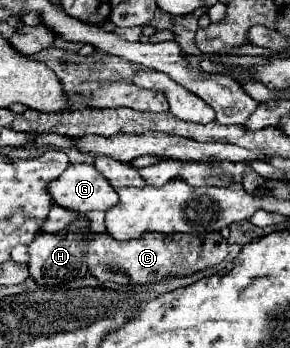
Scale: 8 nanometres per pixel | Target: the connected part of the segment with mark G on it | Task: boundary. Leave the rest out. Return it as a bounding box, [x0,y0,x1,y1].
[49,164,119,212]

